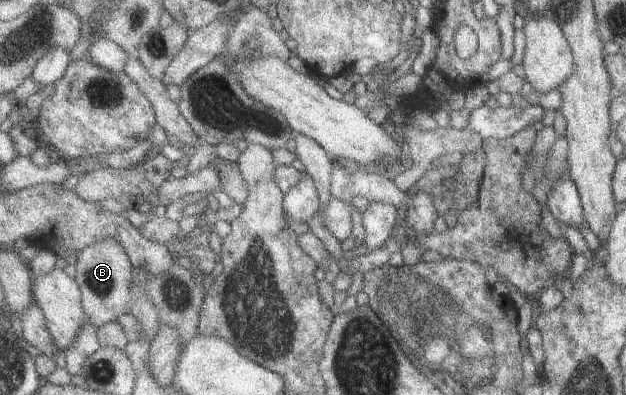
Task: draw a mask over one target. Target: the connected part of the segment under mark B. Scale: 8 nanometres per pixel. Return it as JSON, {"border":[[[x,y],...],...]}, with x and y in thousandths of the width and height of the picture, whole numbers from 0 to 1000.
{"border":[[[187,600],[155,605],[152,615],[139,620],[128,635],[118,676],[118,704],[131,737],[131,777],[157,833],[171,818],[187,815],[187,803],[196,792],[209,795],[209,701],[214,678]]]}

